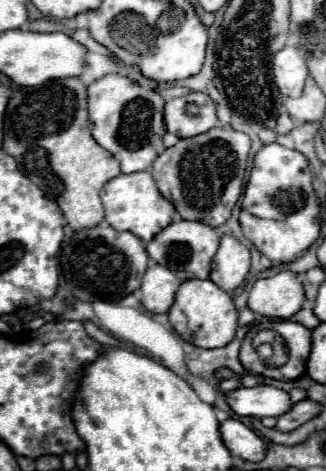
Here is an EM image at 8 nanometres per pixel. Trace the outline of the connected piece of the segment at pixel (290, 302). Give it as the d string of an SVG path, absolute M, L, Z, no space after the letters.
M279 272L273 278L257 280L249 292L249 310L267 318L291 318L305 302L301 278L293 272Z

